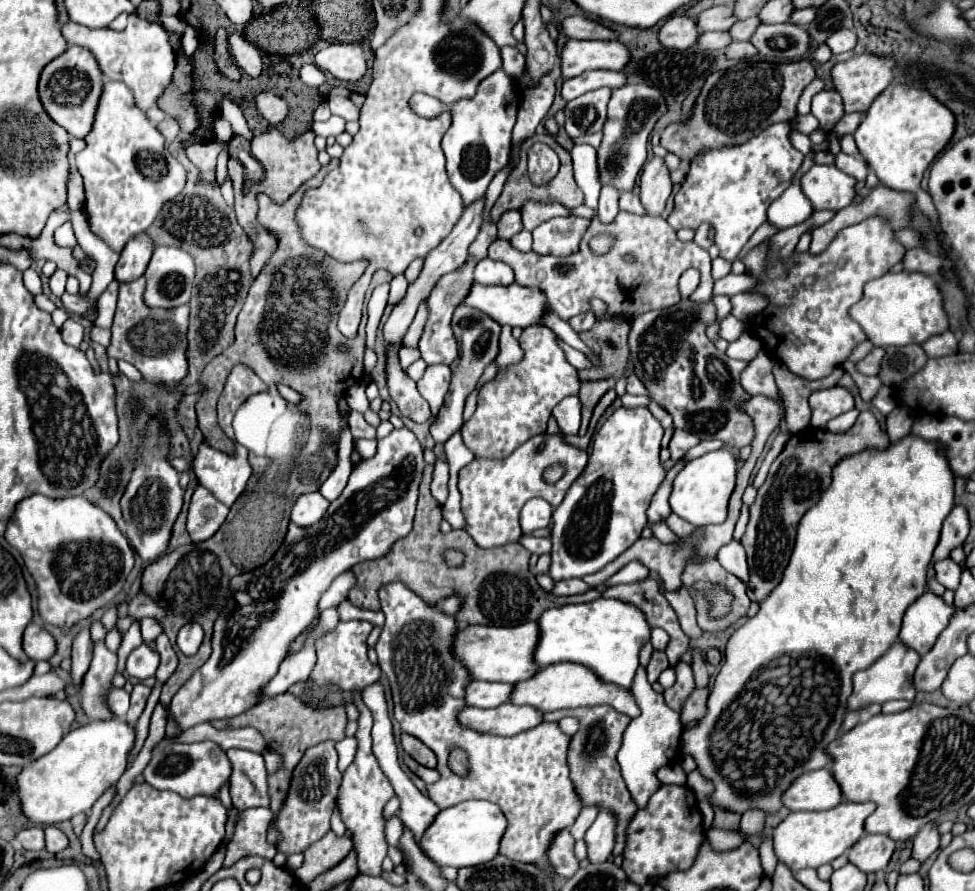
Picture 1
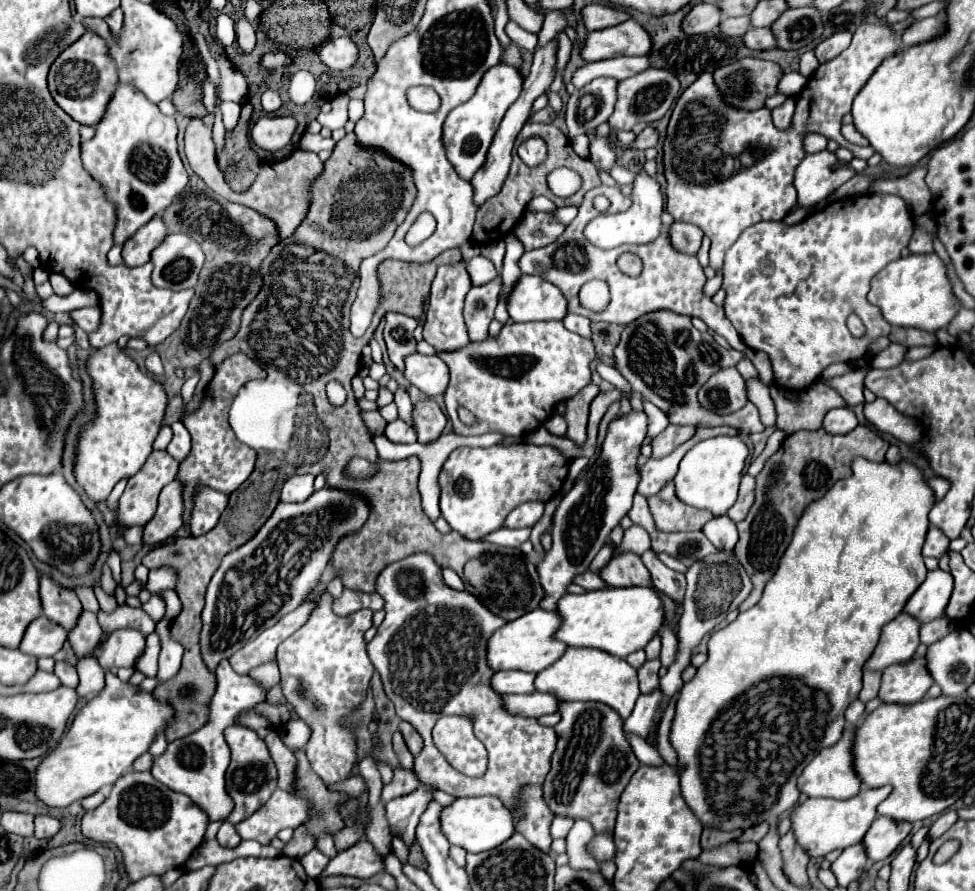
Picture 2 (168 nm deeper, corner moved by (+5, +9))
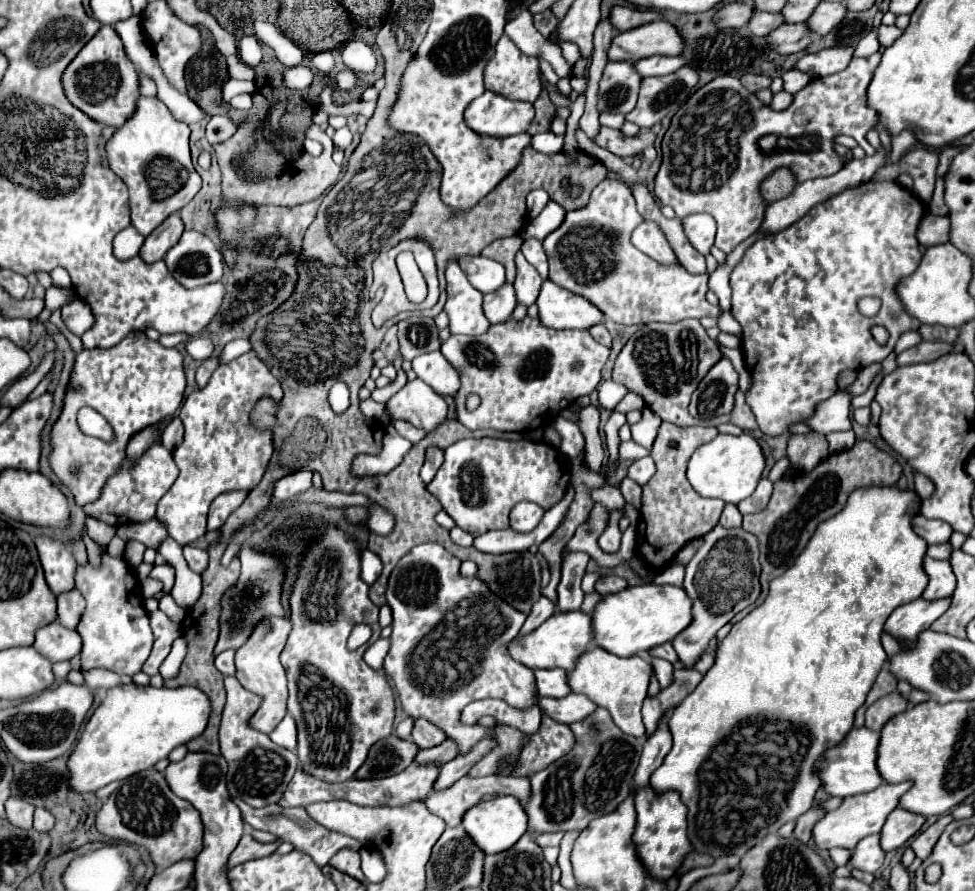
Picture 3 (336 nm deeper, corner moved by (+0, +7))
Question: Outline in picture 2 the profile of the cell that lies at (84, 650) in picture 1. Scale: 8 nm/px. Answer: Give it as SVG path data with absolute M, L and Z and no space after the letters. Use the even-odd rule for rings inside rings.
M48 577L40 579L40 599L42 599L42 611L48 619L70 631L76 627L76 621L80 619L82 605L74 591L62 589L56 583L52 583Z

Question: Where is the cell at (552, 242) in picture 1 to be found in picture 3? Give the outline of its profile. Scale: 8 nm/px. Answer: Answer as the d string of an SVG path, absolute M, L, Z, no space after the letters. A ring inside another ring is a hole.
M529 239L529 241L523 243L521 251L523 251L523 255L527 257L527 261L539 271L539 275L541 275L543 279L549 279L549 275L547 275L547 271L549 271L549 267L547 267L547 255L545 255L545 251L543 251L541 241Z

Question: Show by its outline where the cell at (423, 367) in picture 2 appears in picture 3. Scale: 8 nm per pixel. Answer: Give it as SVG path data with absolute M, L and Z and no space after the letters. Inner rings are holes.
M439 351L413 359L413 371L441 397L455 397L459 391L459 373Z

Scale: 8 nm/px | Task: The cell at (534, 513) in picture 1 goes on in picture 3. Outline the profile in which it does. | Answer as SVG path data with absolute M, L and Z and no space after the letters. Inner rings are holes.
M527 501L517 503L511 509L511 529L519 531L519 533L533 531L537 527L537 523L541 521L543 513L545 511L539 505L533 505L533 503L527 503Z

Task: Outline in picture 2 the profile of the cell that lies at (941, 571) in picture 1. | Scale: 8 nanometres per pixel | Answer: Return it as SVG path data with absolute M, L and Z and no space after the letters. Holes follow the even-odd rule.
M930 527L926 543L924 543L924 549L922 549L922 555L940 559L944 553L948 553L948 543L950 543L950 539L944 537L944 533L940 533L940 529Z

